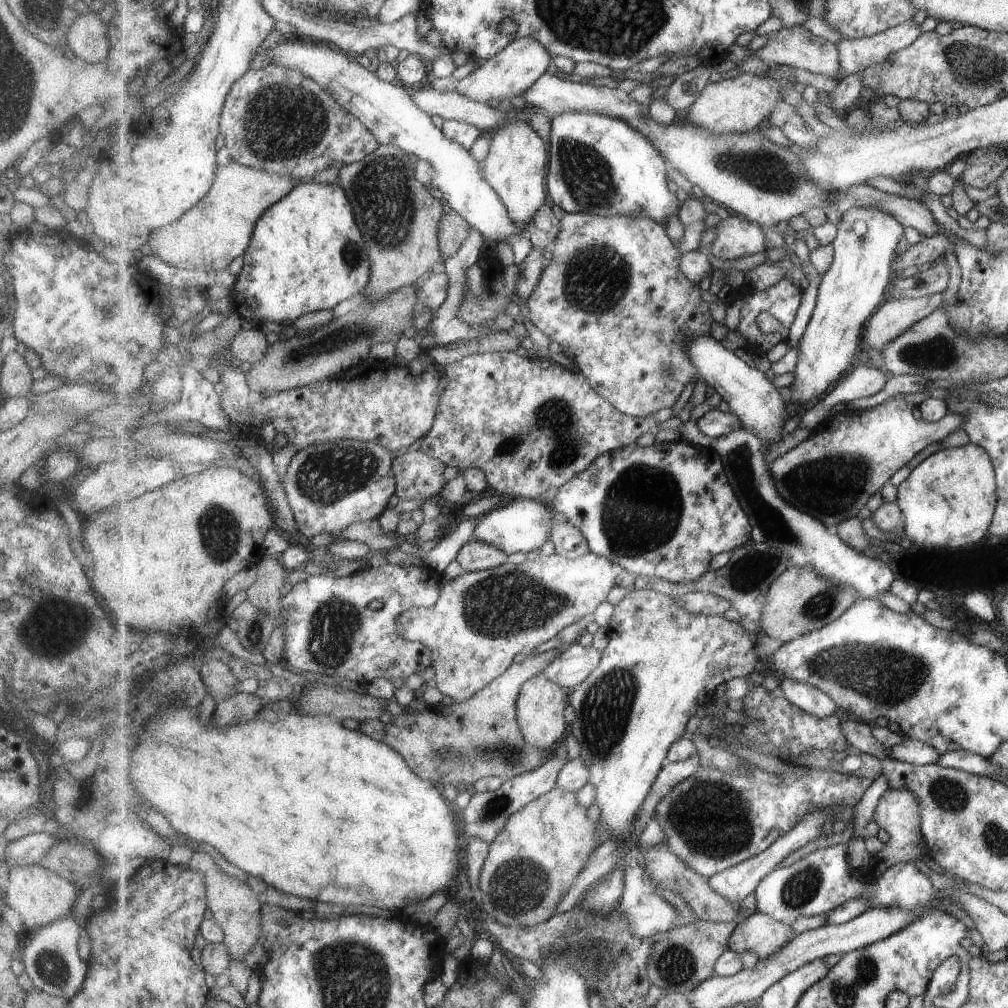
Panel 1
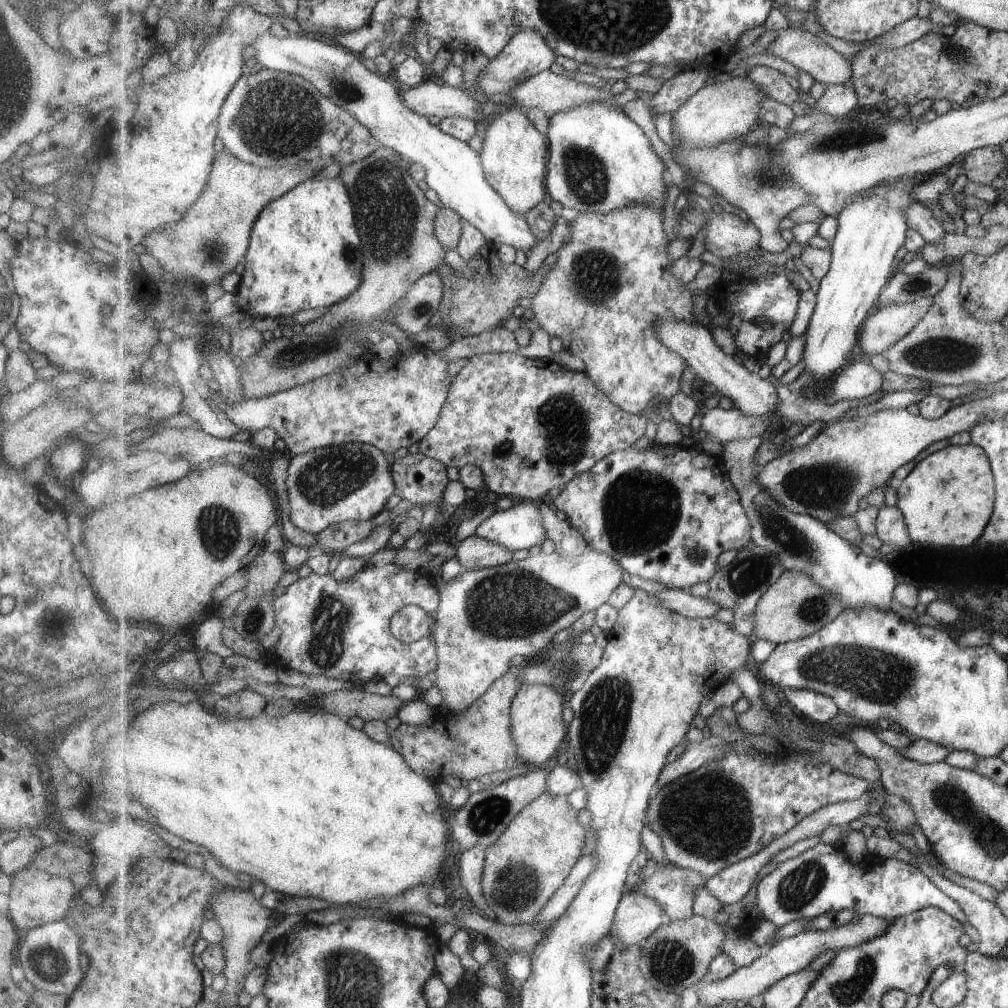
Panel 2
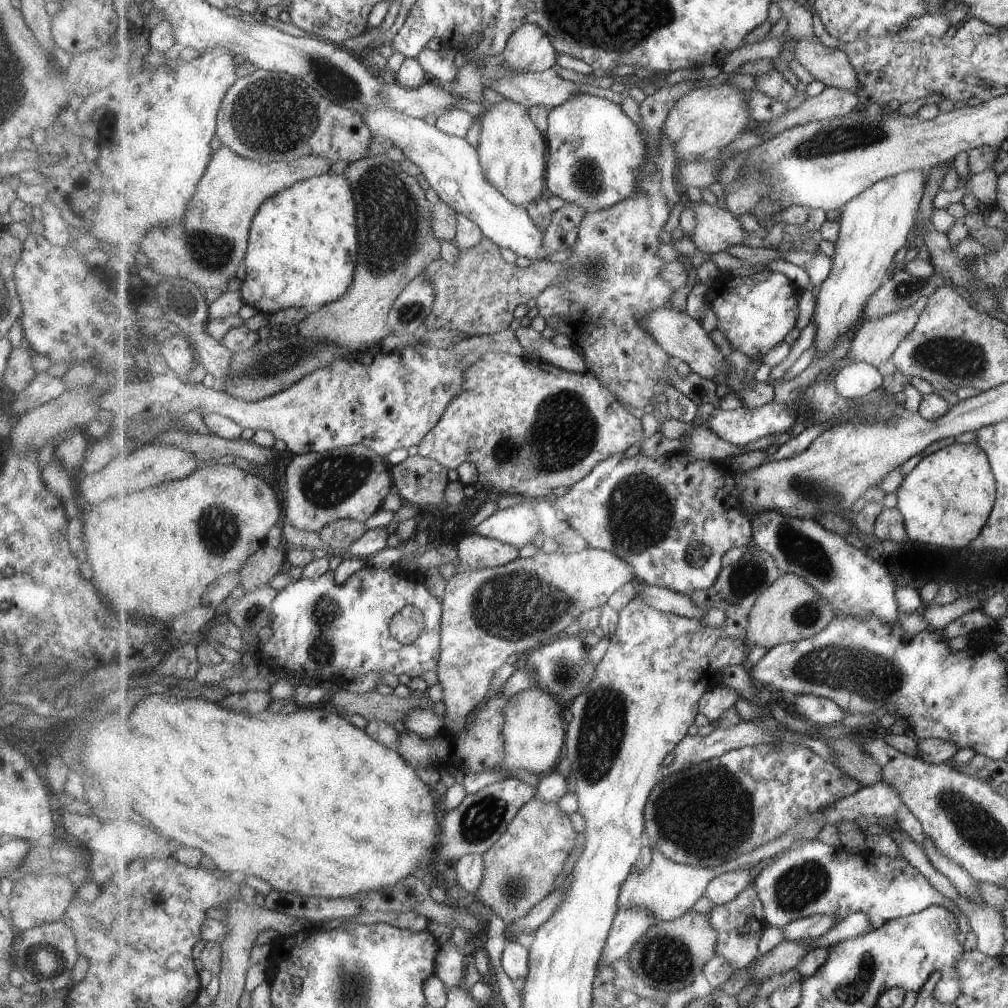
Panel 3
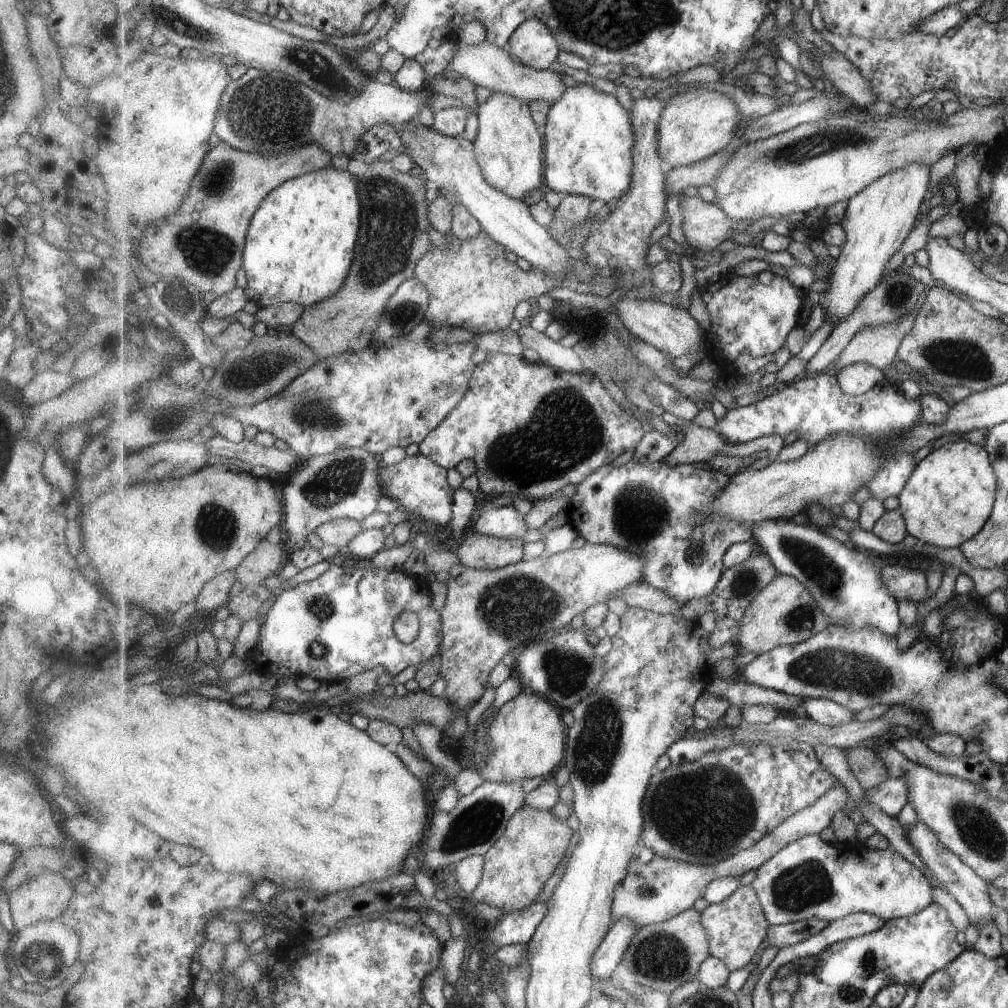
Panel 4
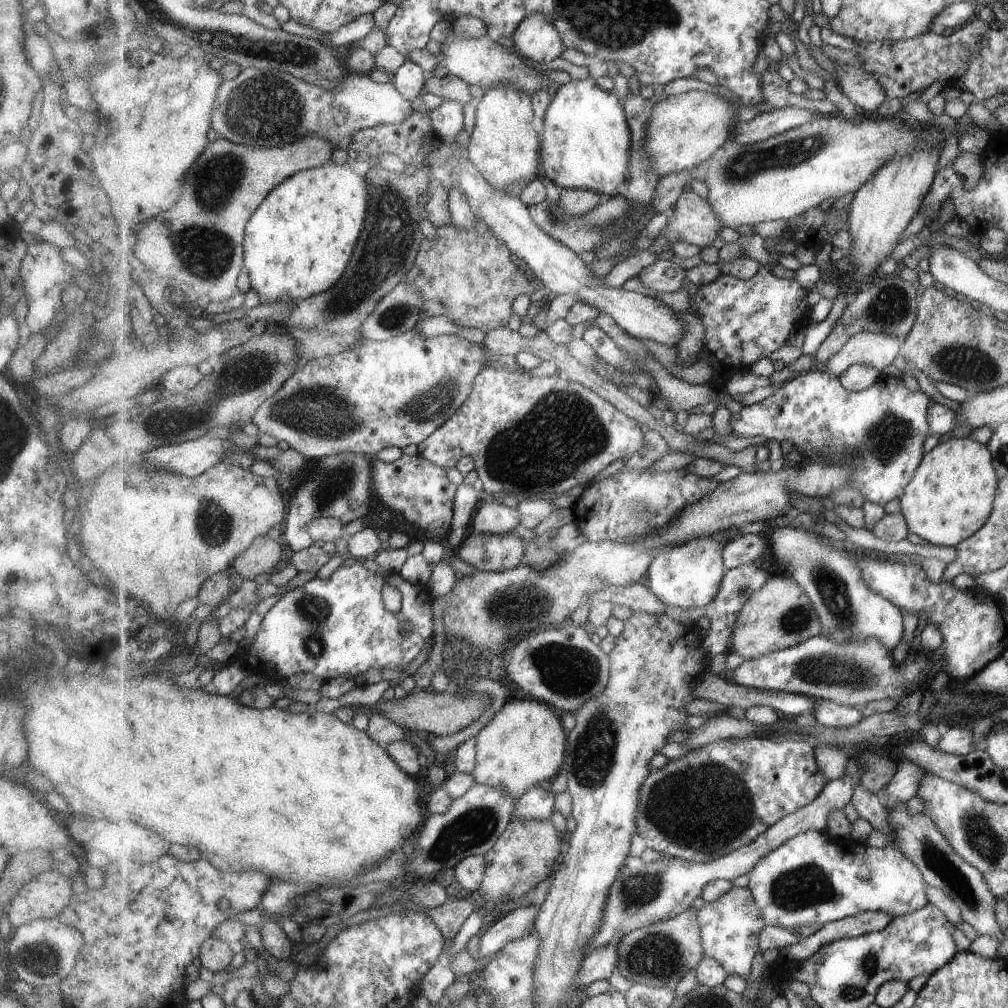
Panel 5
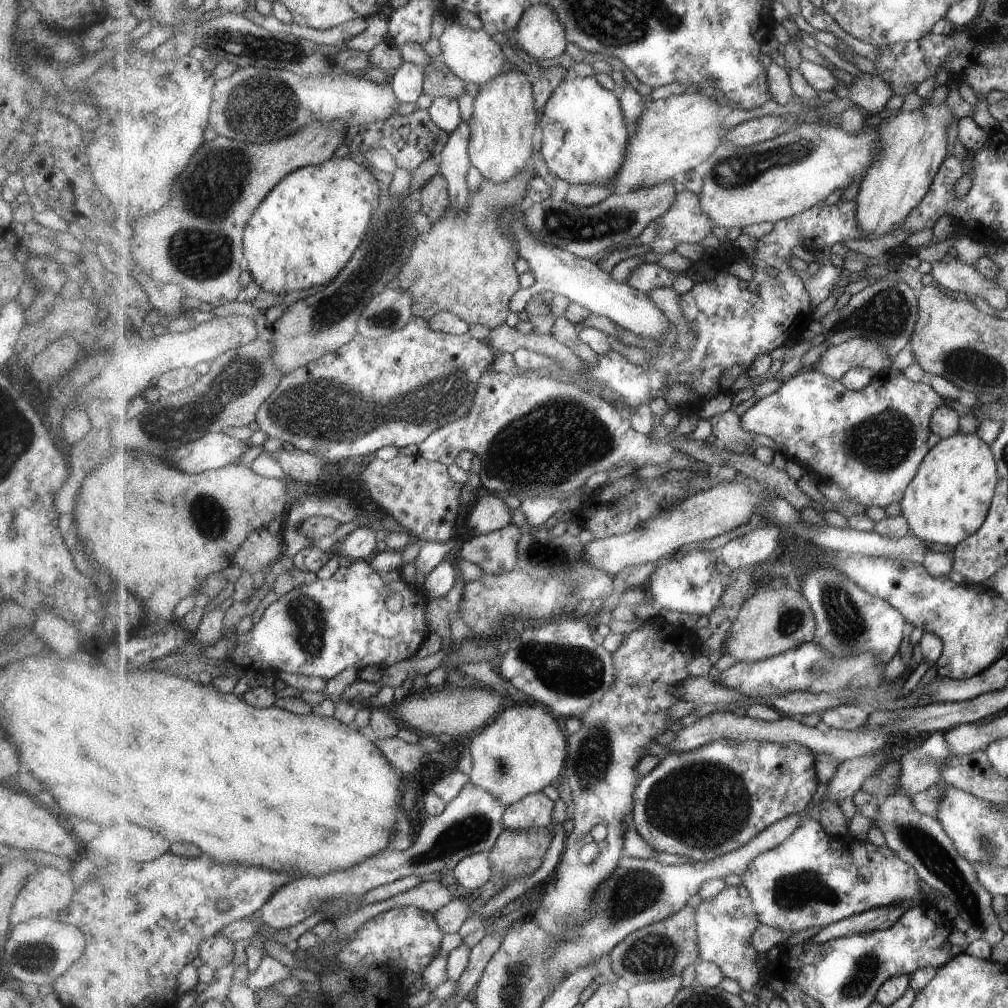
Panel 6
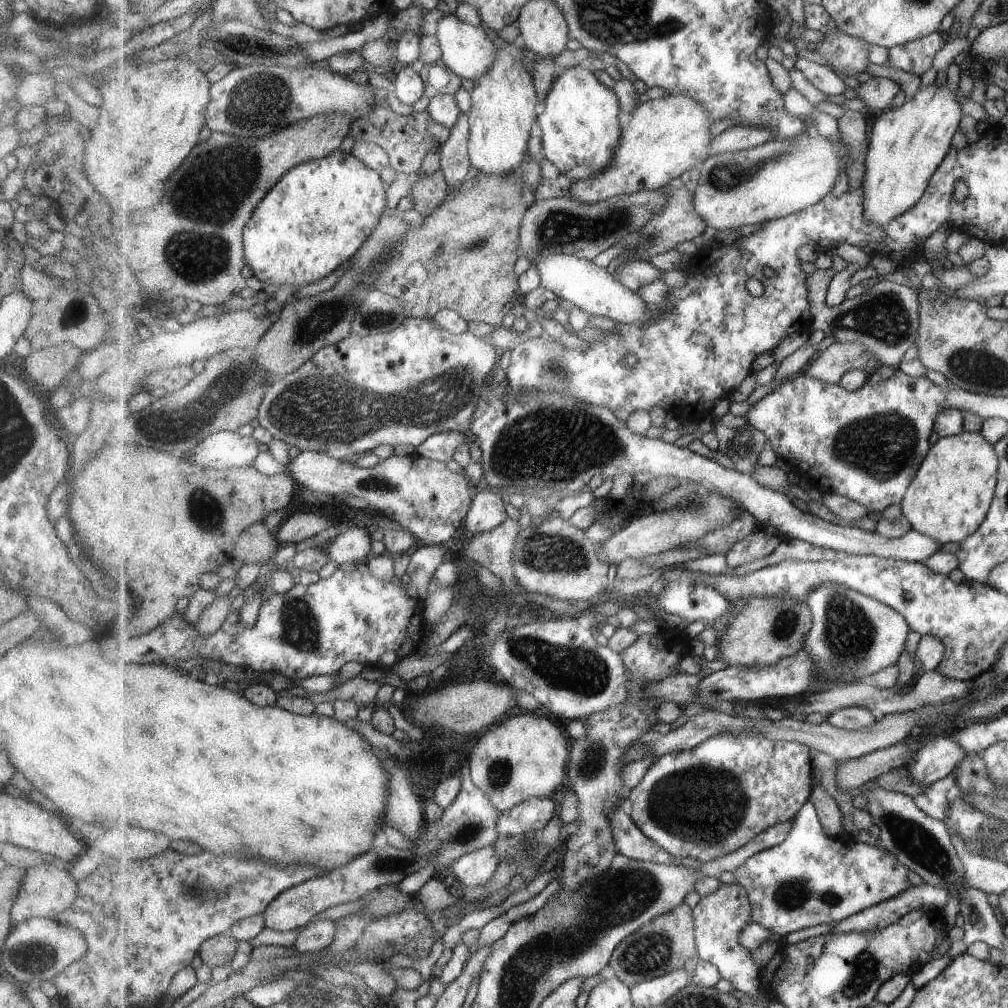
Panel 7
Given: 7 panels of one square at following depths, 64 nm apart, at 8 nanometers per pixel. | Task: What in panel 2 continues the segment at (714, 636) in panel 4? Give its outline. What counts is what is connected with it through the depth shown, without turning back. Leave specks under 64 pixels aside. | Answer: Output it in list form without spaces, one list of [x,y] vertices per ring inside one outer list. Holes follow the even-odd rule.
[[[754,542],[740,548],[738,551],[737,558],[725,568],[718,569],[709,582],[695,584],[688,591],[695,596],[711,598],[711,600],[719,602],[719,606],[723,606],[723,608],[731,608],[734,613],[731,626],[735,626],[741,634],[753,637],[755,626],[757,626],[756,614],[759,601],[765,592],[769,590],[769,587],[781,578],[786,569],[783,568],[777,554],[757,546]]]

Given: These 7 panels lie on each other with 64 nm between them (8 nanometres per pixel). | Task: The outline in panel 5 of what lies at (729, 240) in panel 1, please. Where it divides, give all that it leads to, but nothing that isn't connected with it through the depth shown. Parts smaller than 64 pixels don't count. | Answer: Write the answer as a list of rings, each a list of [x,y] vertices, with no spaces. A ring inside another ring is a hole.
[[[685,191],[670,217],[663,231],[669,241],[669,249],[679,240],[695,244],[701,249],[712,246],[721,228],[725,227],[710,202],[693,191]]]

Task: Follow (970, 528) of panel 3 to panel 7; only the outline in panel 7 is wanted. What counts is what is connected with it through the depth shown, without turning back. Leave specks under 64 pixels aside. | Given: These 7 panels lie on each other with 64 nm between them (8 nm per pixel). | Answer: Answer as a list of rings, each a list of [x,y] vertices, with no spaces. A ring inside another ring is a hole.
[[[963,431],[950,437],[940,437],[932,445],[927,458],[917,468],[917,475],[901,502],[903,514],[911,528],[927,538],[937,540],[939,544],[949,544],[949,542],[957,544],[965,541],[981,528],[986,521],[987,513],[990,512],[998,488],[998,464],[999,455],[995,452],[994,443],[989,442],[979,431]]]

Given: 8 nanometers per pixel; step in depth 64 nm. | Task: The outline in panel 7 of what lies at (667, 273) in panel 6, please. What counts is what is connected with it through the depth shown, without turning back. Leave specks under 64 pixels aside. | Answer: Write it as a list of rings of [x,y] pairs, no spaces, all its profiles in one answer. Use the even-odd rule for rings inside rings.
[[[624,260],[615,271],[614,276],[627,288],[637,291],[654,280],[664,282],[662,278],[664,273],[665,270],[657,269],[649,261]]]

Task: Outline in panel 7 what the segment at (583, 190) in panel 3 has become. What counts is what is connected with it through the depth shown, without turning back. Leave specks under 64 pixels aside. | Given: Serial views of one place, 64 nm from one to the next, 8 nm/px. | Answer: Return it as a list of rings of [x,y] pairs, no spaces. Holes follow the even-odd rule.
[[[586,63],[565,69],[555,81],[551,94],[544,102],[544,111],[538,116],[538,124],[542,129],[542,153],[546,160],[559,170],[559,173],[573,182],[595,178],[595,174],[607,170],[611,162],[615,162],[615,150],[619,150],[619,142],[623,140],[623,115],[620,111],[618,94],[605,84],[599,82],[597,74],[586,67]]]

